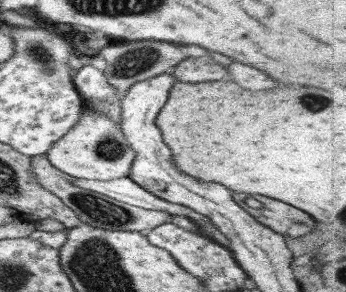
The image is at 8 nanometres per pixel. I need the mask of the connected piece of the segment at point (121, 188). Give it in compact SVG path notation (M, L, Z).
M129 176L107 181L73 178L73 183L80 188L107 196L114 202L124 202L146 210L164 211L172 215L185 216L193 220L200 229L208 228L208 224L211 224L211 220L207 216L191 208L158 198L155 194L136 184Z

